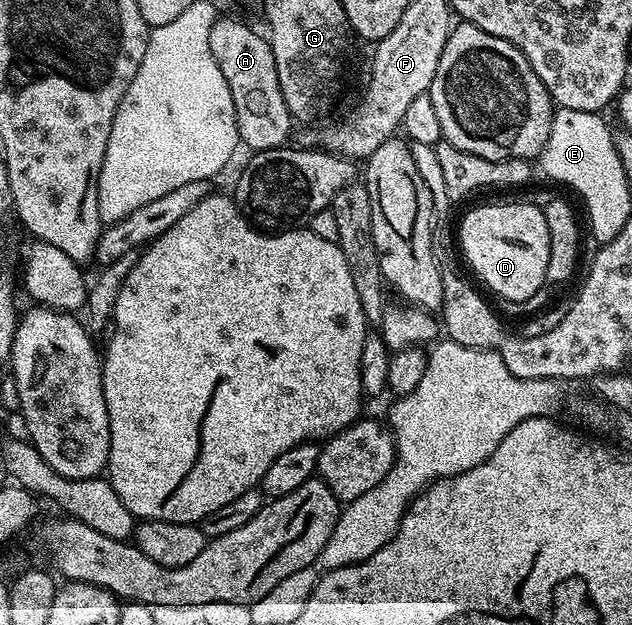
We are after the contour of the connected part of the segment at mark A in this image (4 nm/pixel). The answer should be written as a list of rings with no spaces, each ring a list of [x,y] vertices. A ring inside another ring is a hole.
[[[223,16],[212,21],[210,54],[214,54],[214,62],[218,62],[218,70],[222,70],[226,86],[230,86],[230,98],[234,98],[240,144],[256,152],[285,147],[289,143],[288,135],[292,132],[294,118],[278,86],[278,66],[274,66],[272,45],[250,25]]]

